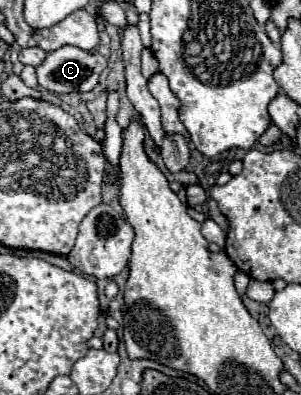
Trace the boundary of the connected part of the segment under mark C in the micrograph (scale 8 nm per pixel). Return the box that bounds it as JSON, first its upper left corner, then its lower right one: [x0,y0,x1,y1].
[36,45,106,93]

